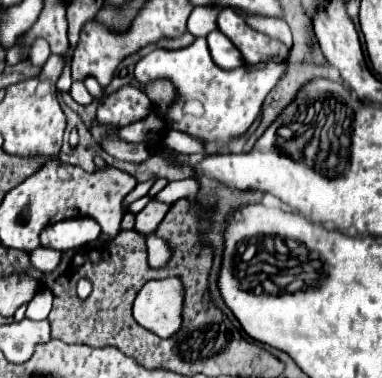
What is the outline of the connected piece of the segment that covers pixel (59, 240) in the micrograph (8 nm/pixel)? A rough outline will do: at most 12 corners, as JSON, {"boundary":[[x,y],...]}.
{"boundary":[[90,217],[48,225],[44,248],[76,249],[96,241],[100,225]]}

